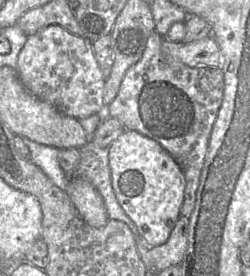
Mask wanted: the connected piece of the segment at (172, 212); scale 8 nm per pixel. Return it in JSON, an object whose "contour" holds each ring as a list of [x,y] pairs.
{"contour":[[[125,129],[108,147],[112,187],[126,215],[148,246],[164,244],[180,217],[186,181],[175,159],[155,140]]]}

